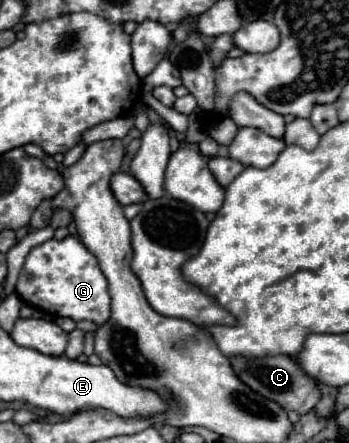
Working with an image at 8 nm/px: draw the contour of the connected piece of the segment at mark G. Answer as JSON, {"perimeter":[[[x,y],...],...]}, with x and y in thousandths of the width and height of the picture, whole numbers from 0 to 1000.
{"perimeter":[[[189,535],[178,544],[143,540],[97,558],[63,603],[46,639],[46,661],[92,693],[126,698],[160,716],[201,716],[212,725],[269,725],[298,734],[315,716],[315,666],[304,625],[292,621],[275,580],[241,558],[223,535]]]}

